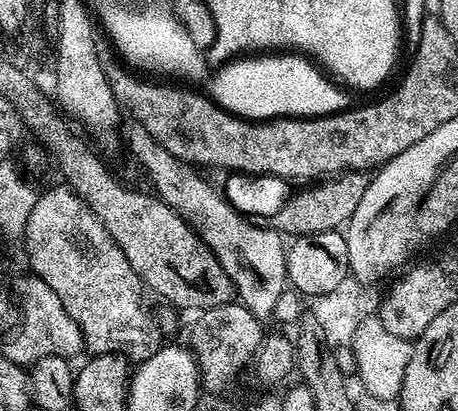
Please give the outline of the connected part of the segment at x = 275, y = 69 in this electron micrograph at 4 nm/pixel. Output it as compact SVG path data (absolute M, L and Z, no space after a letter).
M297 52L241 56L226 62L224 66L216 67L207 82L207 93L217 105L250 120L286 116L322 118L325 114L336 114L350 109L351 101L344 92L328 73L322 72L308 57Z

